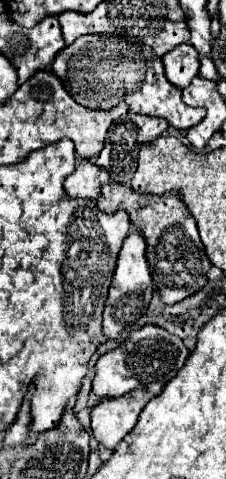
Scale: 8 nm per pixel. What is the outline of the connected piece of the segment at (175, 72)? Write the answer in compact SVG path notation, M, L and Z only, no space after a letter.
M181 44L169 50L161 60L165 66L167 80L179 90L189 86L191 80L199 74L199 56L191 44Z

